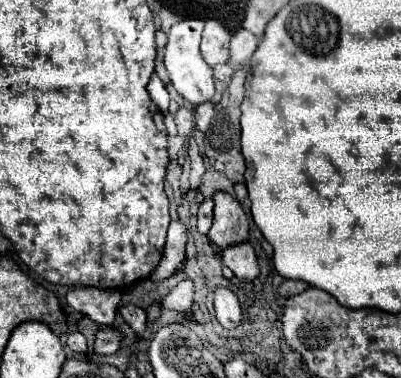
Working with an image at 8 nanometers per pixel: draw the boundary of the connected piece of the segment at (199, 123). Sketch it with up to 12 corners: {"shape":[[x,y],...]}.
{"shape":[[211,104],[195,108],[197,130],[207,132],[213,118]]}

